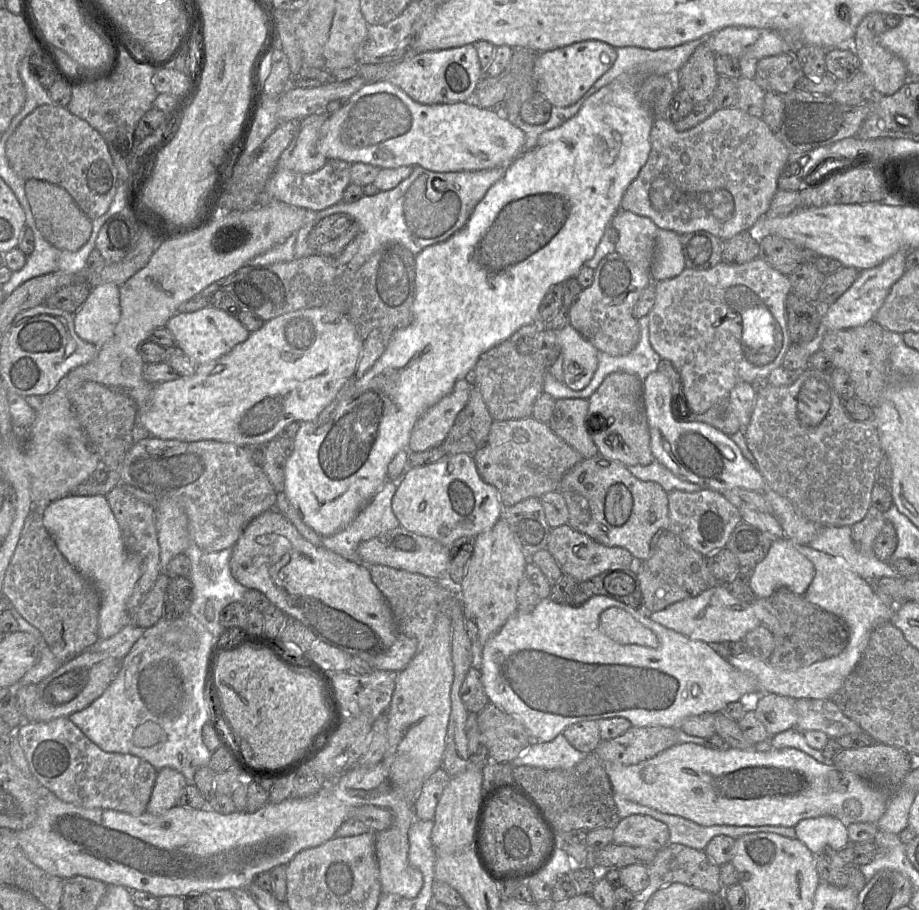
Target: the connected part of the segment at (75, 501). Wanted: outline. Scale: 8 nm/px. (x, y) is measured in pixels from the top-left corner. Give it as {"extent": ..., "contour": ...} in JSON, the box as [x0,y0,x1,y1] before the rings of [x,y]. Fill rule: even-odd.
{"extent":[43,496,142,640],"contour":[[[65,496],[44,510],[43,524],[65,559],[85,576],[100,595],[100,640],[117,634],[131,622],[127,603],[142,571],[140,559],[127,551],[119,524],[105,496]]]}

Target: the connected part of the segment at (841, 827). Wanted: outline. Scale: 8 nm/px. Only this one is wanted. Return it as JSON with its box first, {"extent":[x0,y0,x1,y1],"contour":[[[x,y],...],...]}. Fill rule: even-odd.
{"extent":[794,816,849,854],"contour":[[[820,816],[816,818],[803,819],[794,827],[796,837],[813,853],[818,854],[825,849],[839,851],[846,847],[849,842],[847,826],[840,820],[830,816]]]}

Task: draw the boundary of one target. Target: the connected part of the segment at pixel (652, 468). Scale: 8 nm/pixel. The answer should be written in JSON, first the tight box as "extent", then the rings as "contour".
{"extent":[626,461,704,493],"contour":[[[653,461],[646,466],[634,465],[626,467],[635,477],[642,481],[653,481],[659,483],[667,493],[672,491],[693,493],[704,489],[698,484],[681,480],[657,461]]]}

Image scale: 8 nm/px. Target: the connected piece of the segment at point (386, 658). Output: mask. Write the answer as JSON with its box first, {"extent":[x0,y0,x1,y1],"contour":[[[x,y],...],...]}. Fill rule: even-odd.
{"extent":[371,635,417,672],"contour":[[[398,635],[396,641],[383,654],[371,659],[373,670],[400,672],[417,652],[417,640],[404,635]]]}

